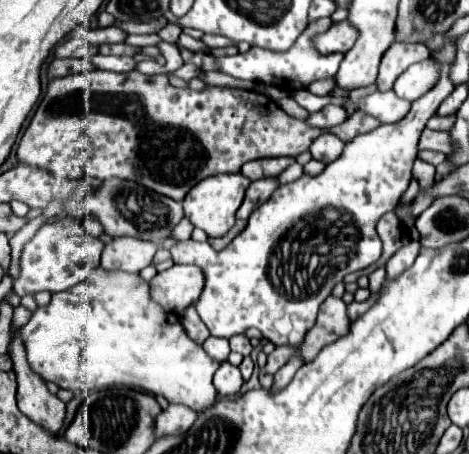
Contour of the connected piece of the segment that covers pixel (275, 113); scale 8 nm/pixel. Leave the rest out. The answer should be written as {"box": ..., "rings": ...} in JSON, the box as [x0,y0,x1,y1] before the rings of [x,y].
{"box":[16,70,380,200],"rings":[[[88,70],[80,74],[70,74],[64,78],[54,78],[40,106],[36,108],[30,126],[26,128],[16,156],[18,162],[24,162],[34,168],[44,168],[52,172],[52,176],[82,180],[86,176],[94,176],[100,180],[120,178],[132,180],[170,196],[172,200],[184,200],[184,196],[198,184],[200,180],[222,174],[222,172],[240,172],[242,164],[258,158],[270,156],[298,156],[308,150],[312,140],[316,140],[322,132],[332,132],[340,136],[342,142],[350,142],[358,134],[370,132],[380,122],[364,112],[354,112],[344,124],[334,126],[330,130],[310,128],[306,122],[288,116],[270,96],[252,90],[240,88],[220,88],[208,86],[200,92],[190,88],[174,88],[168,82],[166,74],[144,76],[138,70],[132,72],[108,72],[108,70]]]}

